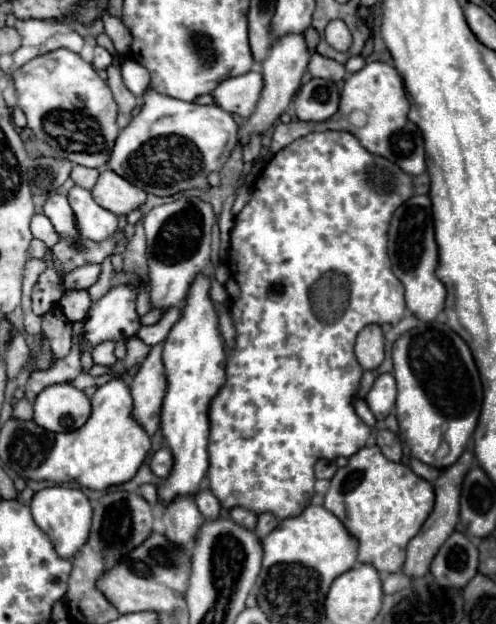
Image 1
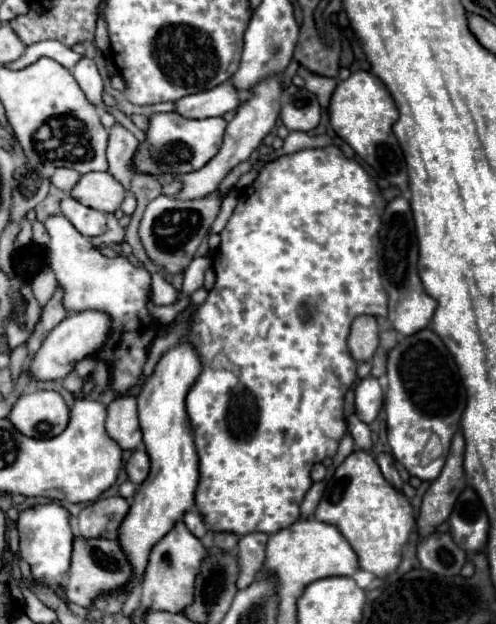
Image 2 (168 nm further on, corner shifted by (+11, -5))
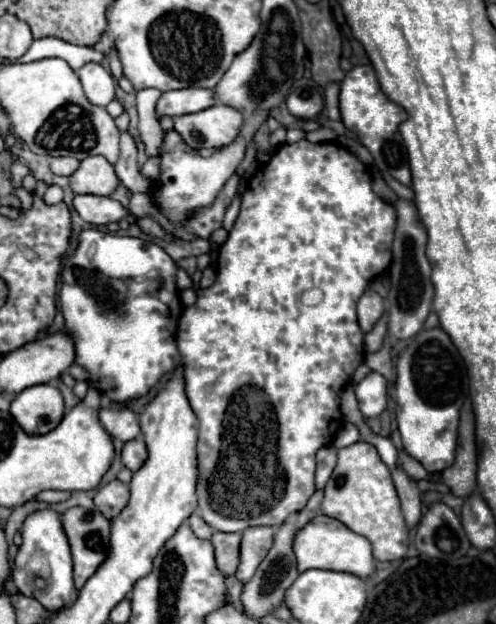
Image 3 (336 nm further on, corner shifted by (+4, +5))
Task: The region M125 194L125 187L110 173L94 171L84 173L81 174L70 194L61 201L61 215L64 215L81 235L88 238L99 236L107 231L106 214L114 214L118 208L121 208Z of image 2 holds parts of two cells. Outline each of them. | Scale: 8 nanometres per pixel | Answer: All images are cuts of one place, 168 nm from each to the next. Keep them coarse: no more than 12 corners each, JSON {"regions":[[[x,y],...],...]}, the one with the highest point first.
{"regions":[[[110,173],[81,174],[69,197],[105,214],[121,208],[125,187]],[[69,195],[64,215],[85,237],[107,231],[102,211],[85,207]]]}

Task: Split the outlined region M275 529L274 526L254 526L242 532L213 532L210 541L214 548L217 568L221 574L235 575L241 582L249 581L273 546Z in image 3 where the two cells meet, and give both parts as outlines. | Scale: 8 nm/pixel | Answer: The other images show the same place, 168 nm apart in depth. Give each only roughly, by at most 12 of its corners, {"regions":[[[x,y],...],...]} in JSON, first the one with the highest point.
{"regions":[[[274,526],[242,531],[239,581],[253,577],[273,546]],[[213,532],[217,568],[234,575],[242,532]]]}

